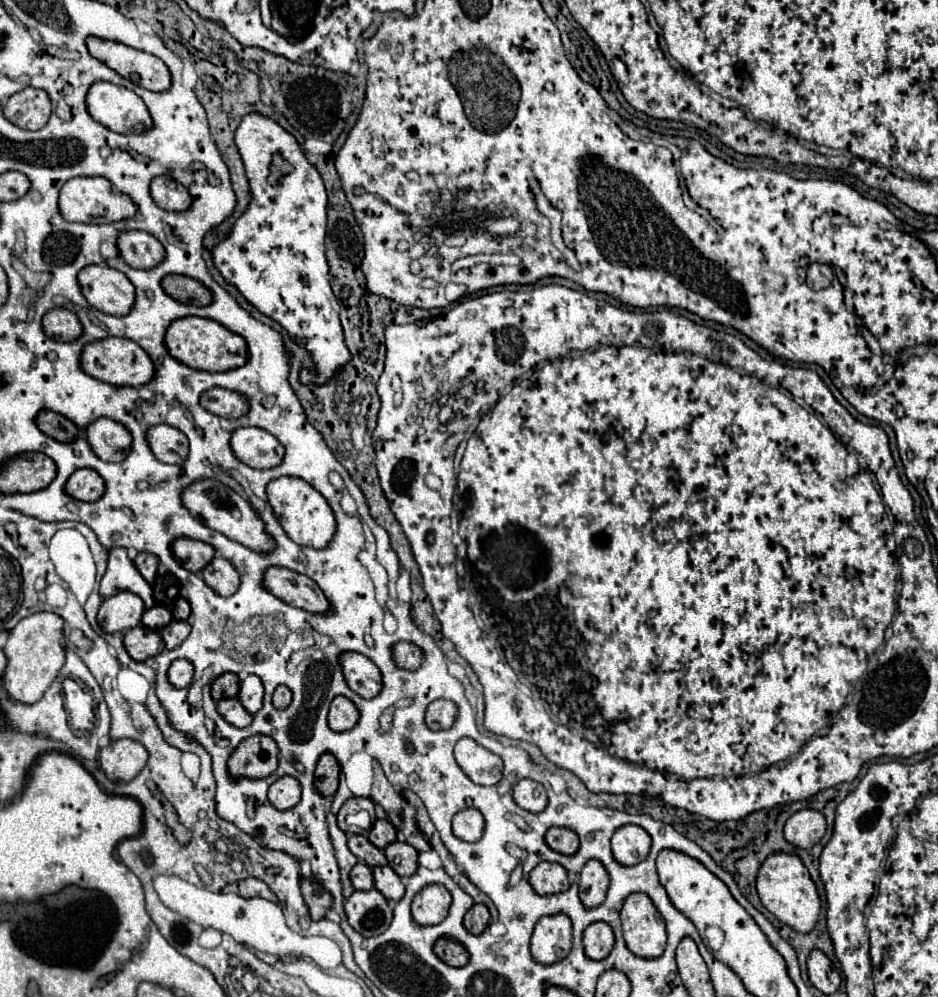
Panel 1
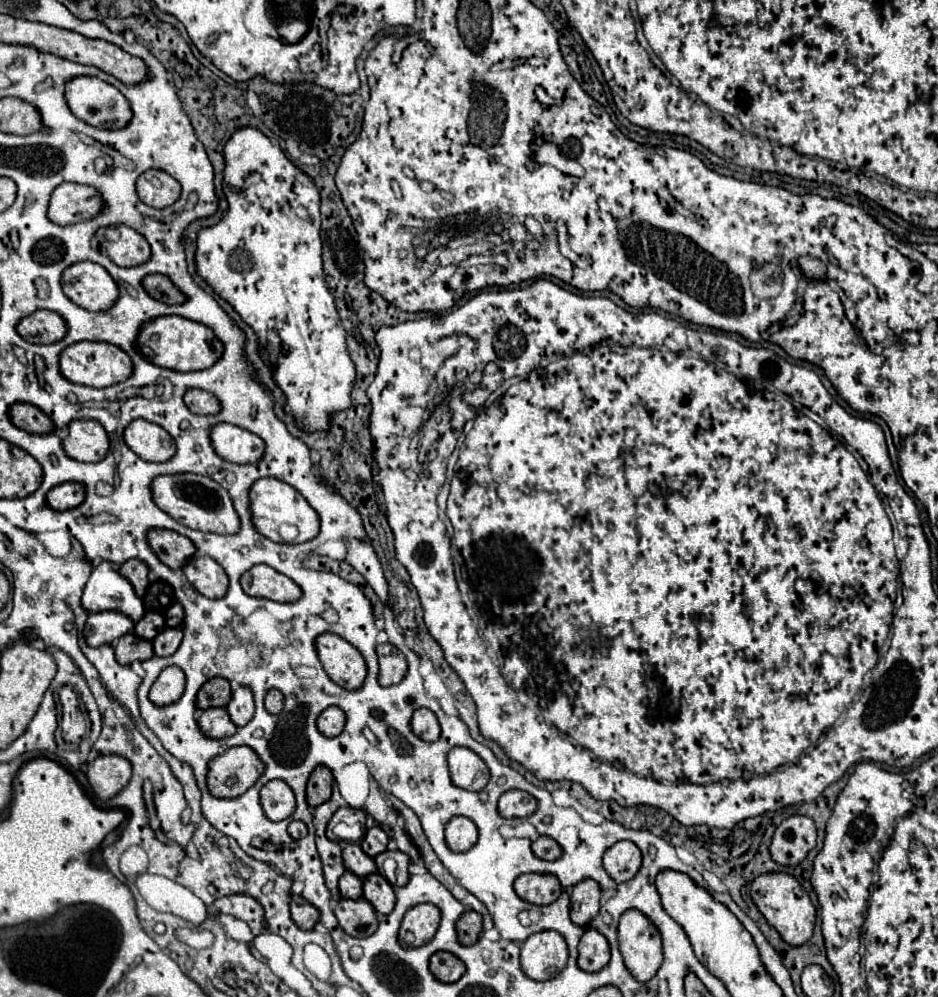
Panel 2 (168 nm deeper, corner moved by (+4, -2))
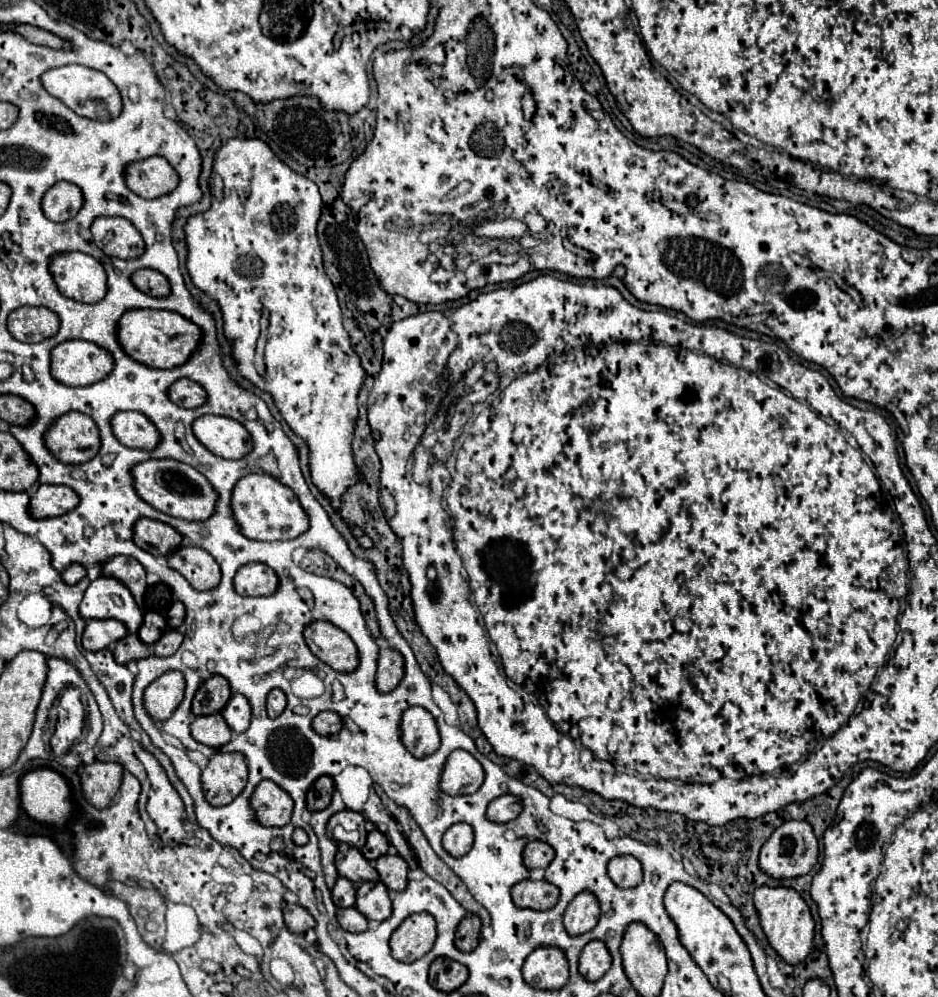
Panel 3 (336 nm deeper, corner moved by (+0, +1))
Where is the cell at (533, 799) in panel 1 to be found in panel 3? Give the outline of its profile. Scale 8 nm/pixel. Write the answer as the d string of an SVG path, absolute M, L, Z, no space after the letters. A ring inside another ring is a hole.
M501 795L493 799L487 807L487 817L495 823L507 823L523 811L523 803L515 795Z

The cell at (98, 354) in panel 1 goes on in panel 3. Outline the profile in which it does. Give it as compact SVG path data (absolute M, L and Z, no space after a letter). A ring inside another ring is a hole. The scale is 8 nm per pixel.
M63 341L51 351L51 375L65 385L93 385L115 367L113 355L91 341Z

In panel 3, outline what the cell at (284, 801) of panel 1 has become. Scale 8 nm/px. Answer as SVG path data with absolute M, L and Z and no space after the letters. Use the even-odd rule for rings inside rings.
M265 779L257 785L251 805L255 809L257 821L267 827L283 827L291 821L293 815L293 799L291 795L281 789L277 783Z

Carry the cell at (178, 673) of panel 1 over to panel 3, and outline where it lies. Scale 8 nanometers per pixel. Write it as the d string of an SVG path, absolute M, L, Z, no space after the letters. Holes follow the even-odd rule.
M167 671L155 679L143 695L147 713L155 721L165 721L179 707L185 691L185 677L181 671Z

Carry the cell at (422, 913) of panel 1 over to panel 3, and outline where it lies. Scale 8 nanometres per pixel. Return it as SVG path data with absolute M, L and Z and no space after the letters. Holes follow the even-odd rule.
M413 913L391 935L391 953L399 961L415 961L433 947L435 937L435 917L431 913Z

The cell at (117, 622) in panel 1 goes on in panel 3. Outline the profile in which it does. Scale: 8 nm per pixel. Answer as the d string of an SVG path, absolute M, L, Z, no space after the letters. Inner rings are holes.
M91 619L87 621L83 633L83 647L89 651L107 649L111 643L123 639L127 635L127 627L117 619Z

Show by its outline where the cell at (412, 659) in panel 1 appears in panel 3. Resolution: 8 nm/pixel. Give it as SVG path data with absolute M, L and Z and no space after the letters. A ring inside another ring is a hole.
M387 647L379 651L379 669L377 669L377 689L387 693L393 691L405 675L405 659L399 651Z

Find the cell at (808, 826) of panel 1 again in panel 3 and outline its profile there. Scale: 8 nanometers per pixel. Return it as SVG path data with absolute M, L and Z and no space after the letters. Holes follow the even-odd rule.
M787 821L781 827L777 827L773 835L767 839L767 843L763 845L759 855L759 867L765 873L773 875L775 879L779 877L791 879L811 871L811 867L817 863L817 855L819 855L819 843L811 825L807 821Z

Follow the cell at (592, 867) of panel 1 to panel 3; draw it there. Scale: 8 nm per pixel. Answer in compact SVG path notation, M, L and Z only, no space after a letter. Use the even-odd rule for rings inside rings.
M581 891L567 905L563 923L569 935L581 935L581 933L591 931L597 925L599 915L601 915L599 899L591 891Z

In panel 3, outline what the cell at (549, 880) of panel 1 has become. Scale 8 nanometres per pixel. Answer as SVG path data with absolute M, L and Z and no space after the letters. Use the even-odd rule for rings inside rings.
M523 879L511 889L511 895L517 907L529 909L551 909L559 901L559 889L545 879Z

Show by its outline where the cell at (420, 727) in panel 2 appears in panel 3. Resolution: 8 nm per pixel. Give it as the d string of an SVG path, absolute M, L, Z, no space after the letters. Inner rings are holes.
M409 707L403 713L401 739L413 755L431 755L439 747L439 729L433 715L425 707Z

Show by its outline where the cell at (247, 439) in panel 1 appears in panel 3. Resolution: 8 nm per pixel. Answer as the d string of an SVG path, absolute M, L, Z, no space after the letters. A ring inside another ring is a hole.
M203 415L193 423L195 437L223 459L241 459L253 451L249 431L231 417Z

